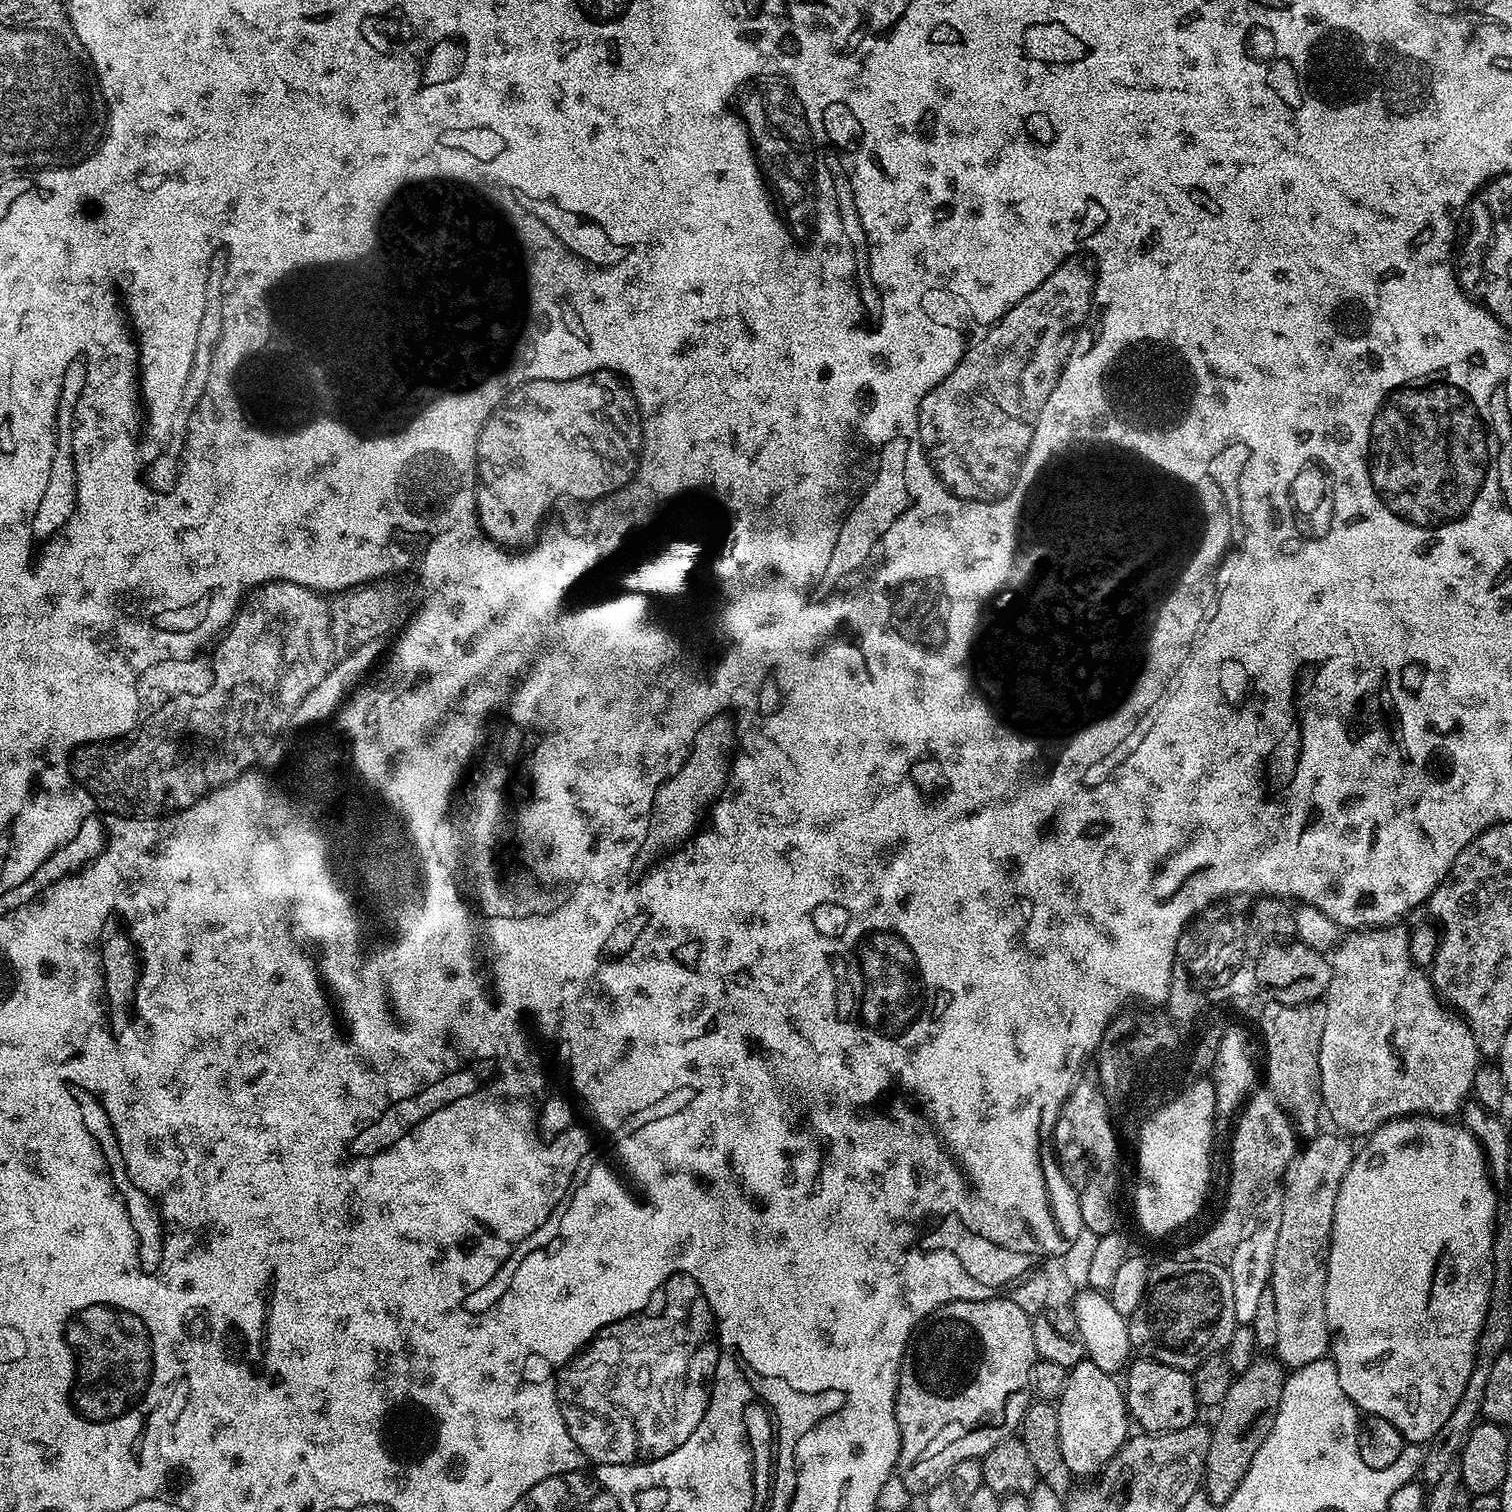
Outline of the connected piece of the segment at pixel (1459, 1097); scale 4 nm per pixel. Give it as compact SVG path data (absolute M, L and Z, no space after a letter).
M1389 926L1387 928L1369 928L1367 930L1352 930L1348 936L1335 945L1330 956L1332 977L1326 995L1323 997L1324 1025L1322 1026L1322 1042L1318 1054L1320 1067L1320 1099L1328 1096L1328 1092L1336 1092L1336 1112L1326 1114L1337 1129L1346 1134L1349 1128L1356 1128L1352 1134L1356 1138L1364 1138L1397 1118L1406 1116L1435 1116L1437 1118L1452 1118L1464 1107L1472 1092L1472 1083L1477 1068L1482 1064L1482 1049L1476 1043L1476 1036L1468 1029L1467 1024L1453 1009L1447 1007L1436 994L1429 973L1423 967L1417 967L1408 952L1409 929L1404 926Z

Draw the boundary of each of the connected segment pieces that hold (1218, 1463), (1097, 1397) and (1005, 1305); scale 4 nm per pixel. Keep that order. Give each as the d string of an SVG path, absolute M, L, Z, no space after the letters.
M1268 1354L1261 1355L1245 1372L1233 1379L1226 1398L1218 1405L1217 1412L1220 1413L1216 1416L1216 1425L1211 1425L1210 1450L1206 1450L1202 1488L1212 1503L1226 1502L1226 1498L1234 1494L1238 1482L1242 1482L1258 1446L1262 1446L1267 1438L1278 1414L1285 1379L1285 1365Z
M1082 1359L1068 1369L1066 1386L1055 1405L1058 1414L1058 1438L1063 1467L1076 1476L1096 1478L1108 1467L1114 1454L1129 1439L1130 1417L1124 1403L1124 1390L1113 1373L1102 1370L1093 1360Z
M1010 1298L1000 1299L955 1300L949 1304L943 1304L941 1308L937 1308L922 1324L924 1341L920 1344L920 1368L915 1368L911 1362L905 1362L900 1366L900 1385L896 1391L896 1421L900 1431L898 1475L902 1482L906 1482L906 1486L913 1494L926 1494L934 1486L938 1486L938 1482L942 1482L942 1478L946 1478L946 1474L950 1474L950 1470L954 1470L954 1466L958 1462L980 1460L990 1450L997 1448L1003 1440L1009 1439L1017 1431L1018 1424L1015 1419L1013 1421L1004 1420L1008 1416L1008 1399L1011 1396L1018 1395L1023 1388L1025 1391L1029 1387L1028 1372L1032 1369L1032 1365L1036 1363L1038 1357L1034 1346L1032 1316L1024 1312L1022 1306L1014 1306L1014 1302Z

